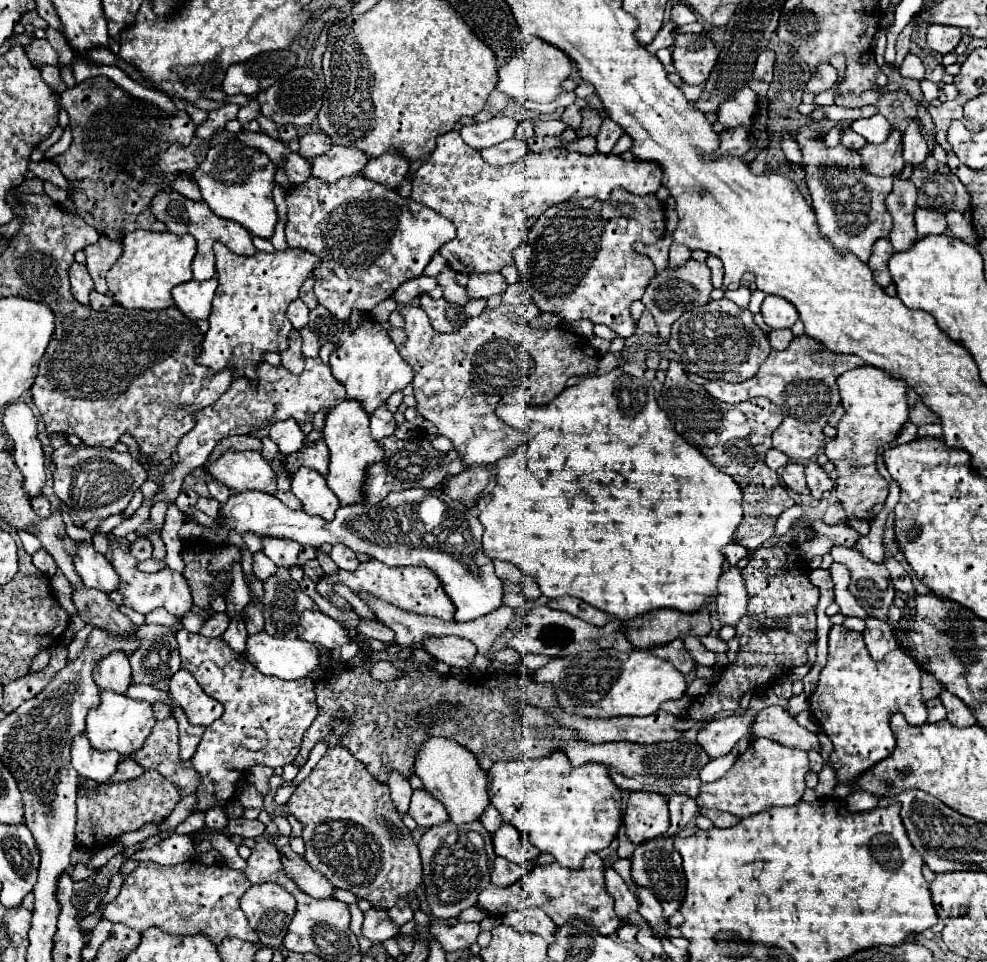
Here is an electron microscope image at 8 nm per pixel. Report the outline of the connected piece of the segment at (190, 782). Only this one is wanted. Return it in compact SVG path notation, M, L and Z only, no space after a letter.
M167 718L153 726L153 732L145 740L145 746L133 754L133 760L147 764L147 768L161 772L167 780L181 788L181 796L197 790L197 772L189 762L179 760L177 750L177 720Z

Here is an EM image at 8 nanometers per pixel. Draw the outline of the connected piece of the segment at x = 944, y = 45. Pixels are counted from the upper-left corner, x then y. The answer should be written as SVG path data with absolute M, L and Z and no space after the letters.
M931 24L927 28L927 46L939 54L949 54L957 48L961 42L963 32L953 26L943 26L943 24Z

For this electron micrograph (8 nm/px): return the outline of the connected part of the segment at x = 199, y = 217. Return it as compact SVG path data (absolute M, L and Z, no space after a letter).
M161 192L153 198L153 208L151 212L167 224L169 232L173 234L191 234L197 240L197 254L193 260L193 278L195 280L211 280L215 274L215 256L213 256L213 244L223 242L231 252L241 254L241 256L253 256L257 250L251 242L251 234L237 222L229 222L223 218L217 218L205 202L193 202L179 192Z

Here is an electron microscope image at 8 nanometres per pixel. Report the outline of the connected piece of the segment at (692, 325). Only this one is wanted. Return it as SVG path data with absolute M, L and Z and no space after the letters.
M727 298L707 302L705 306L681 314L671 326L667 346L677 354L677 360L685 366L687 374L697 374L707 380L725 380L731 384L751 378L771 352L767 336L753 322L753 314L741 310Z

